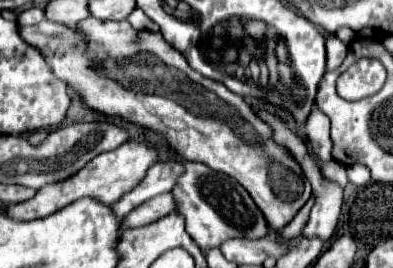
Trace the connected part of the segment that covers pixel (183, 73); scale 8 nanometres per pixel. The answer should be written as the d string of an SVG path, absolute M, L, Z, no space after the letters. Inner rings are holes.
M88 17L82 23L82 35L50 21L42 21L34 27L20 27L20 35L30 45L38 47L46 61L52 65L58 79L66 81L70 89L92 109L108 115L120 117L138 127L150 129L166 139L170 147L174 147L182 157L190 161L202 161L210 165L214 171L226 173L234 177L254 199L258 209L264 213L264 219L272 231L284 229L294 215L304 207L310 199L310 185L302 175L300 165L280 147L272 143L270 129L252 113L250 105L236 93L232 93L226 85L202 77L194 71L186 57L174 49L160 33L134 31L128 21L102 21L96 17ZM252 123L254 133L246 131L246 125Z

